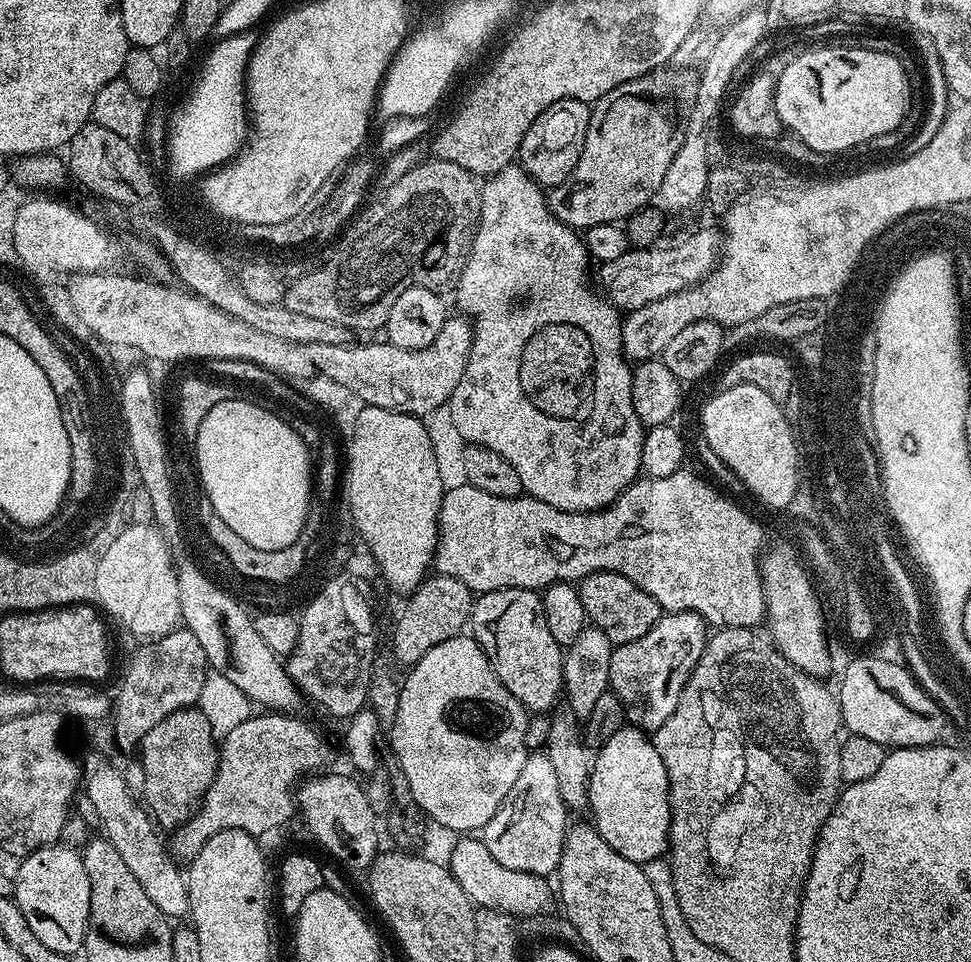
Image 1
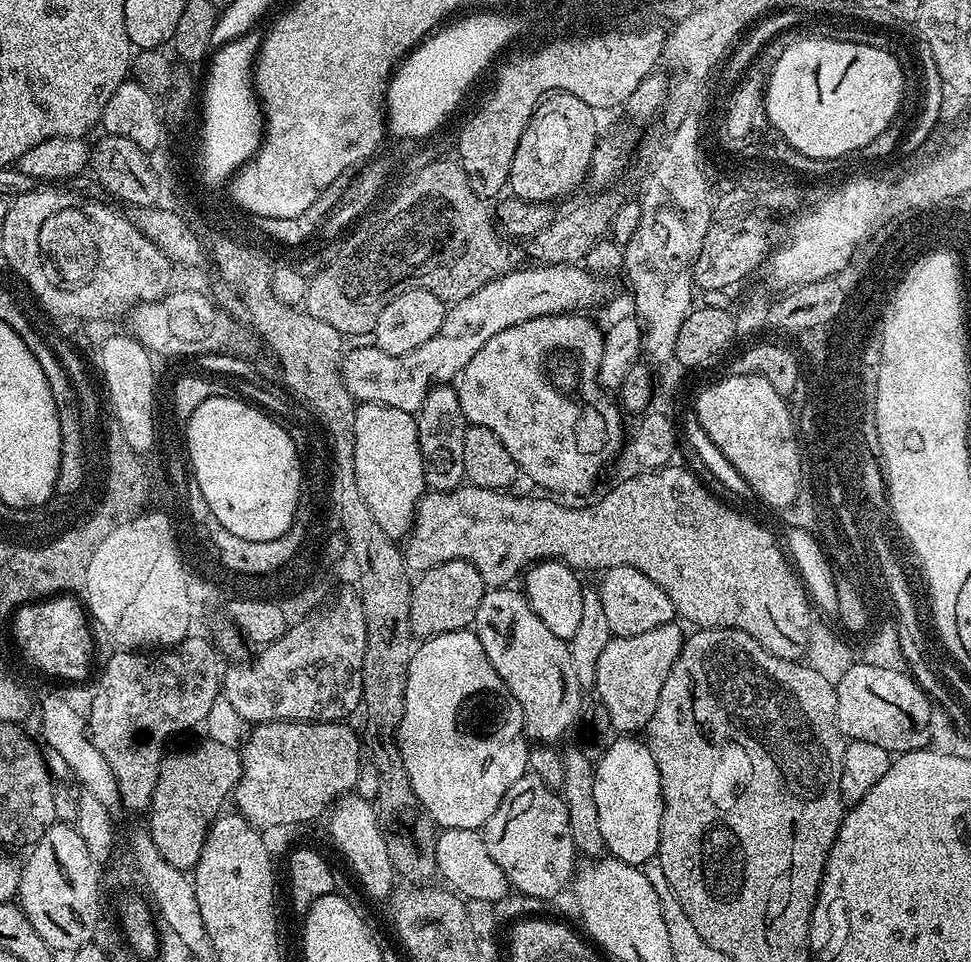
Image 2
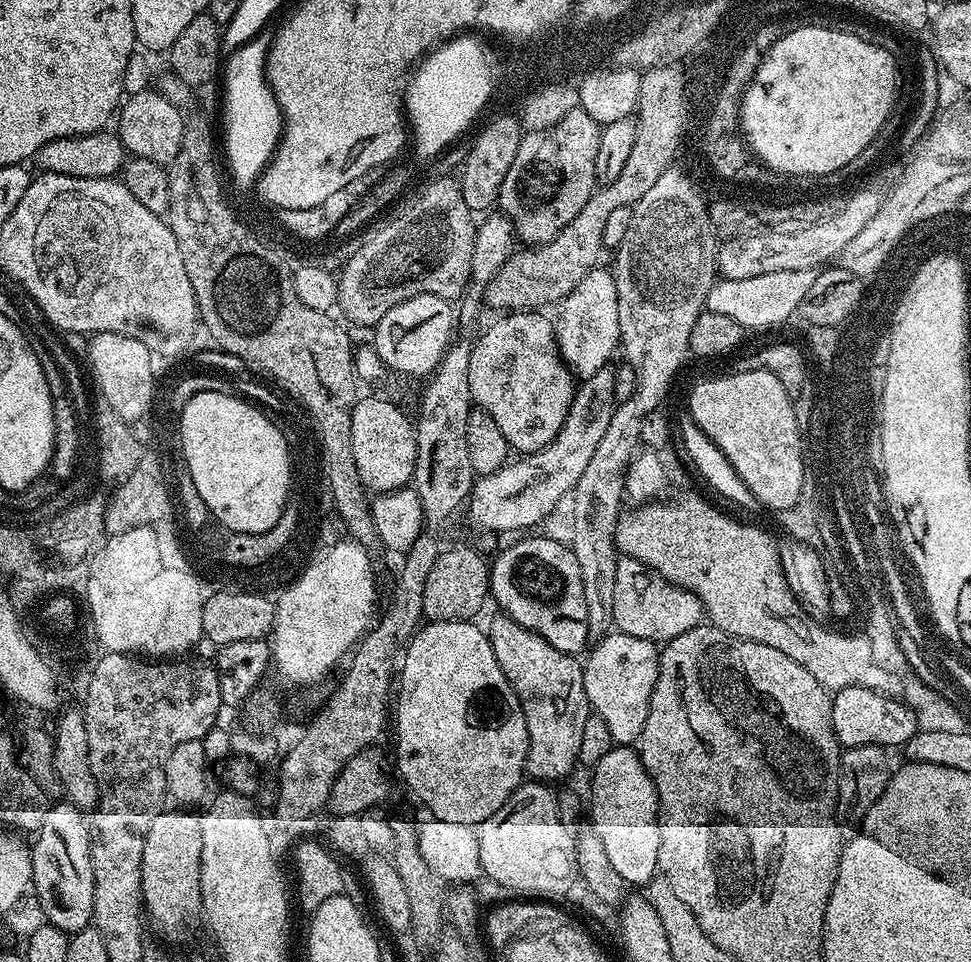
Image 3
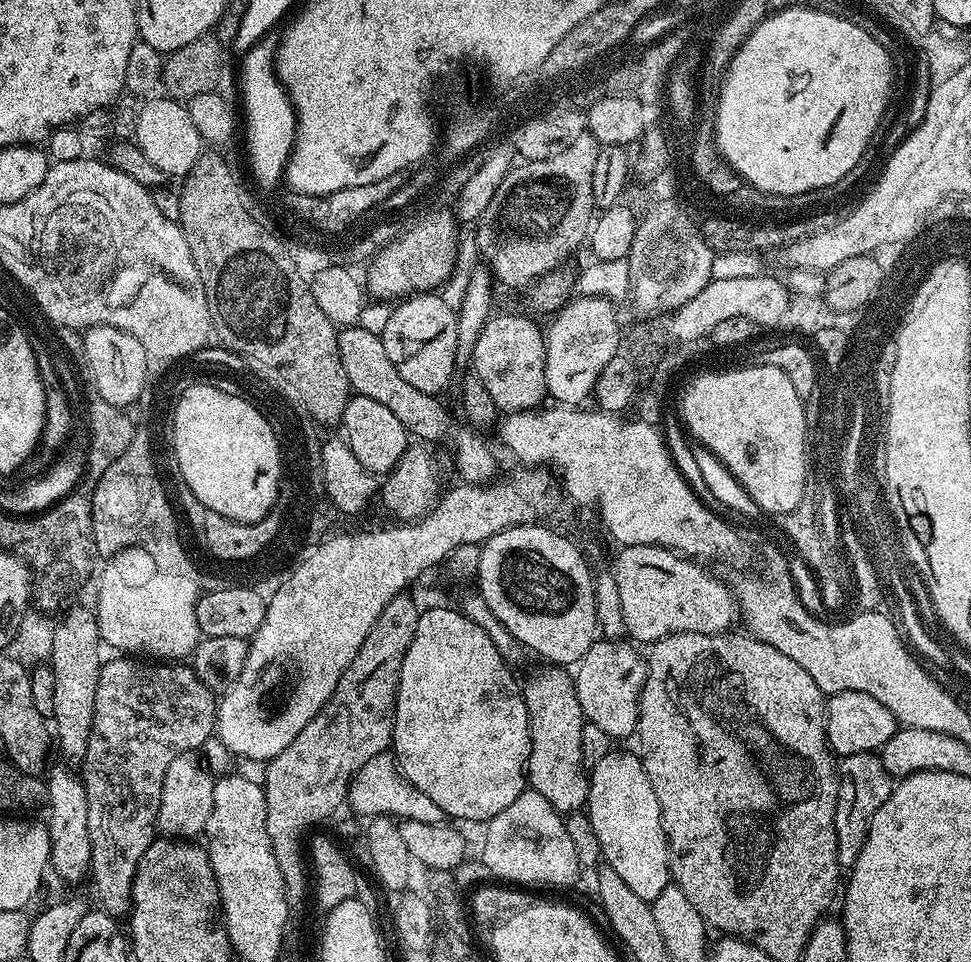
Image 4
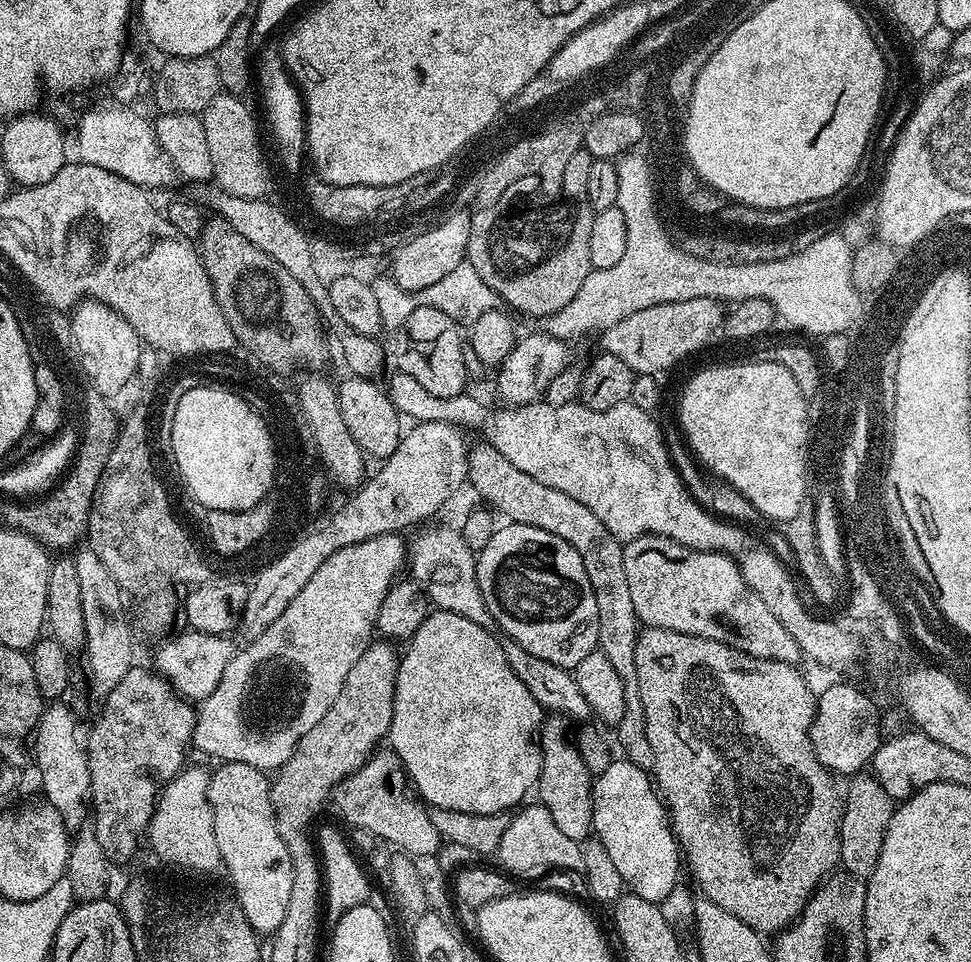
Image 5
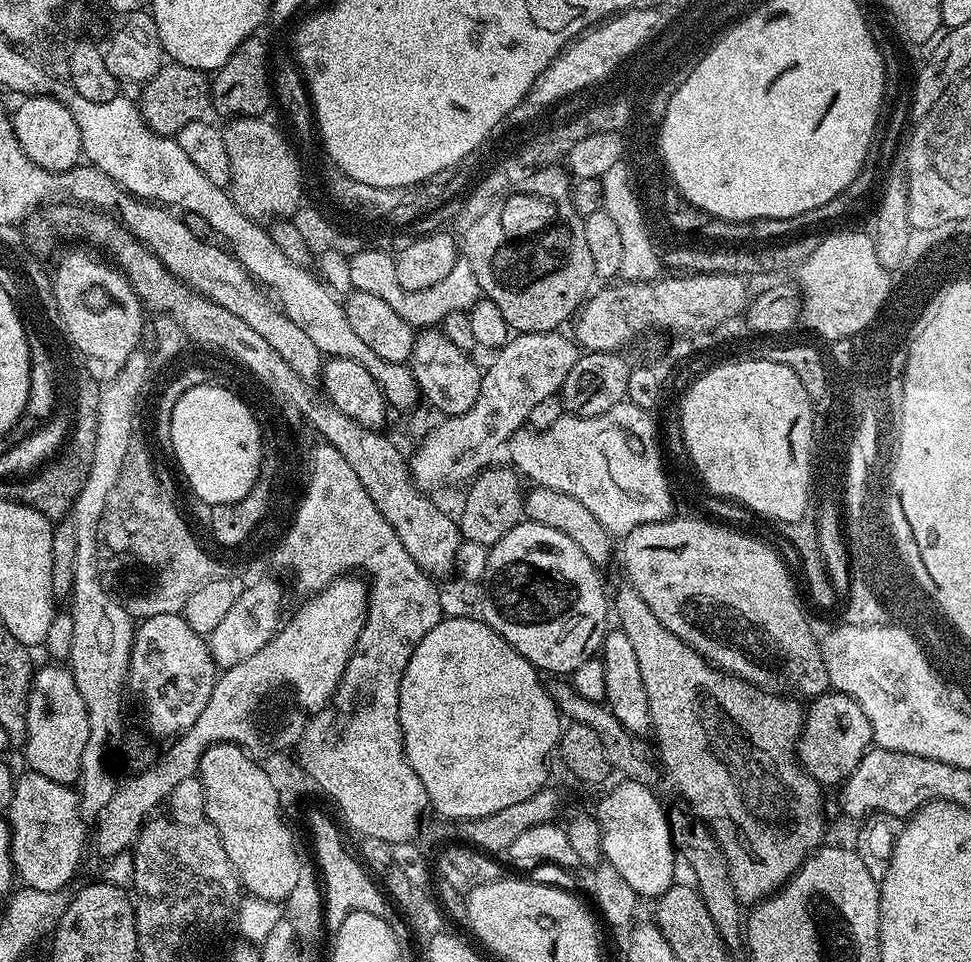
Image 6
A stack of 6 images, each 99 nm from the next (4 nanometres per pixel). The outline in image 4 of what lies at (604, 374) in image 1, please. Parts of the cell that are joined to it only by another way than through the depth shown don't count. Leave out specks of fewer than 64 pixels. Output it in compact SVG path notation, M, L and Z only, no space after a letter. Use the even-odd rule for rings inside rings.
M493 315L472 351L471 363L501 413L539 409L548 396L544 377L546 332L524 316Z

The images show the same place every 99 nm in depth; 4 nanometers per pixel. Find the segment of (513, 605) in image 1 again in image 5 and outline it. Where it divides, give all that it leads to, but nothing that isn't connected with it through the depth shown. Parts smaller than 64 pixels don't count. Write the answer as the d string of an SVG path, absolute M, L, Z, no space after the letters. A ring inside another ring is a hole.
M549 715L538 737L540 746L539 803L550 810L558 830L566 838L583 842L593 835L592 831L592 785L594 773L586 770L586 762L578 754L573 737L568 736L569 721L561 715Z

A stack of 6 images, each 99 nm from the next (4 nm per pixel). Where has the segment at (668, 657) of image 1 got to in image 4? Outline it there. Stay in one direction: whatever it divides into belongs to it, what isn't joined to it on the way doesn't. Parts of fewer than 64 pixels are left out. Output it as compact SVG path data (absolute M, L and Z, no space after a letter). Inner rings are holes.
M597 638L574 668L576 693L585 721L606 730L613 738L631 737L640 720L640 695L648 666L645 657L641 653L639 656L631 646L628 642Z

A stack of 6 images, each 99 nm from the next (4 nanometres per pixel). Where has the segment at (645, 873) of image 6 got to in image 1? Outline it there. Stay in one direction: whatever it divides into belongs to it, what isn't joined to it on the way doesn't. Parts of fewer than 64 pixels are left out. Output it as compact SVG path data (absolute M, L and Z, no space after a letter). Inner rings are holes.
M631 726L619 728L595 753L588 808L594 827L611 848L622 854L622 858L643 866L667 853L672 821L668 779L666 766L649 733Z

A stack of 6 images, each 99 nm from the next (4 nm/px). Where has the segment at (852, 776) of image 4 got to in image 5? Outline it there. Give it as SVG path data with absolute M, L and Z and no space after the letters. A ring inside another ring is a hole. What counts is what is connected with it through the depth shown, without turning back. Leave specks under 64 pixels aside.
M857 774L847 784L848 793L845 791L842 796L839 867L867 881L868 876L874 874L874 866L878 866L878 854L882 852L882 838L894 811L894 801L871 774Z

